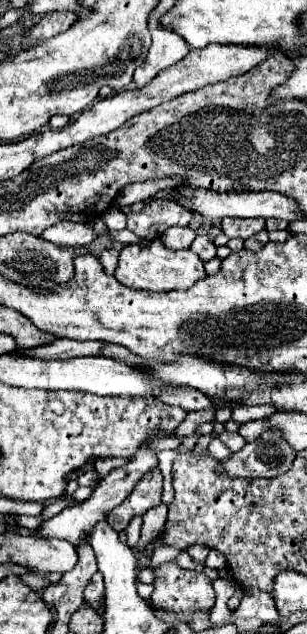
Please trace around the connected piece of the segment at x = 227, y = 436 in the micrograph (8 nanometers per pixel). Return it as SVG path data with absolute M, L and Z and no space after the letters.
M221 432L219 438L221 438L233 452L239 452L239 450L245 446L243 438L241 438L237 432Z

